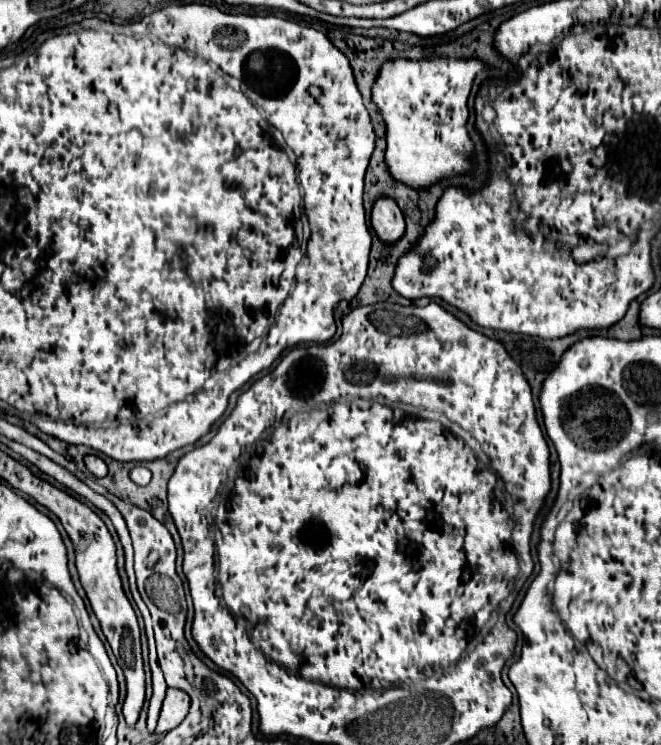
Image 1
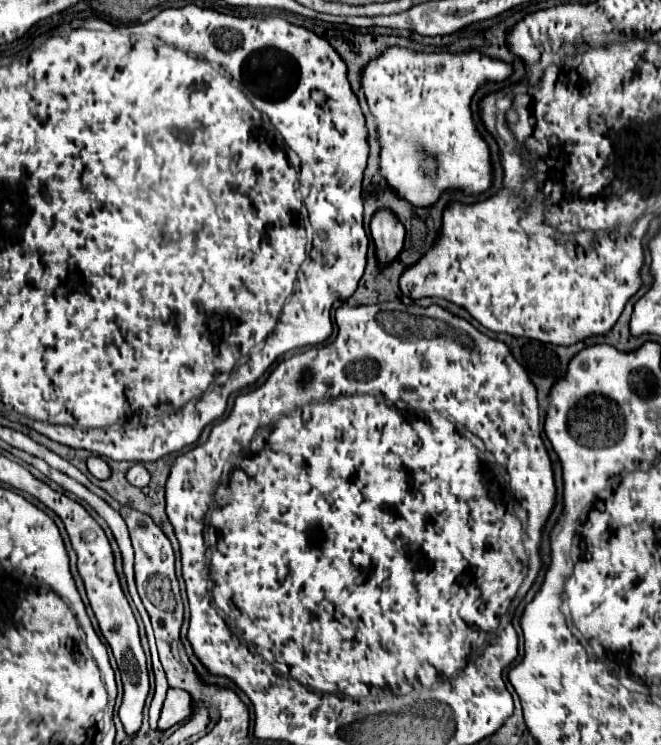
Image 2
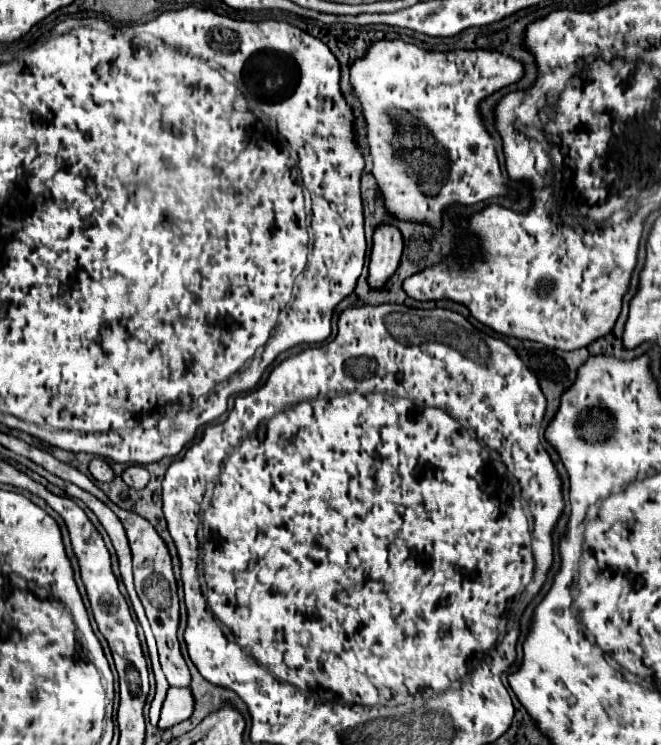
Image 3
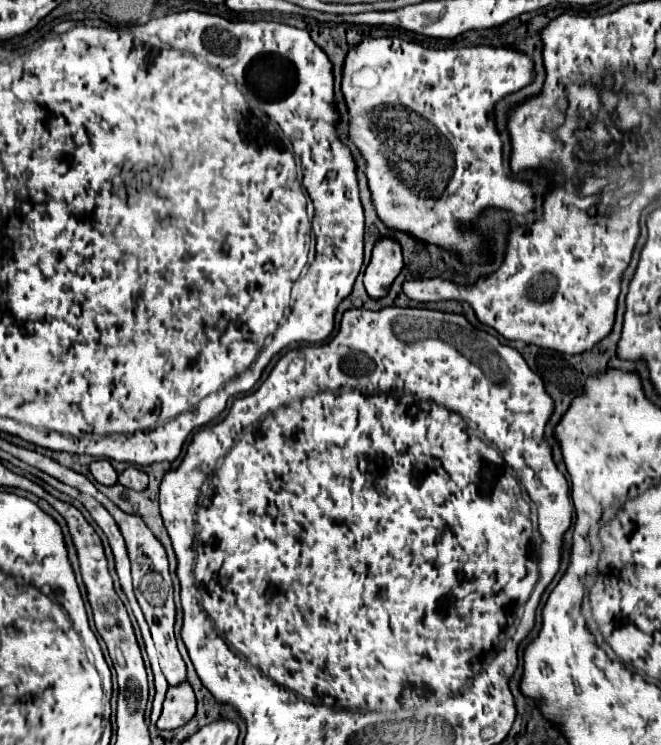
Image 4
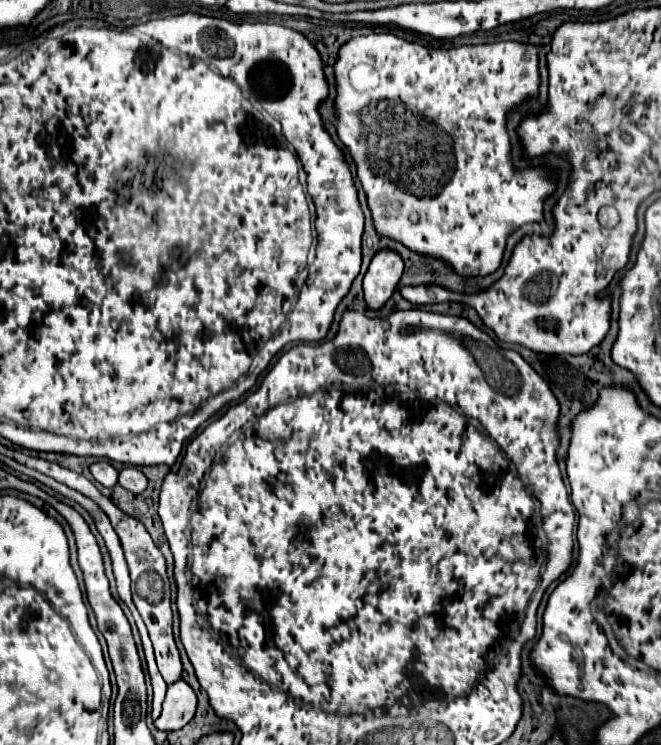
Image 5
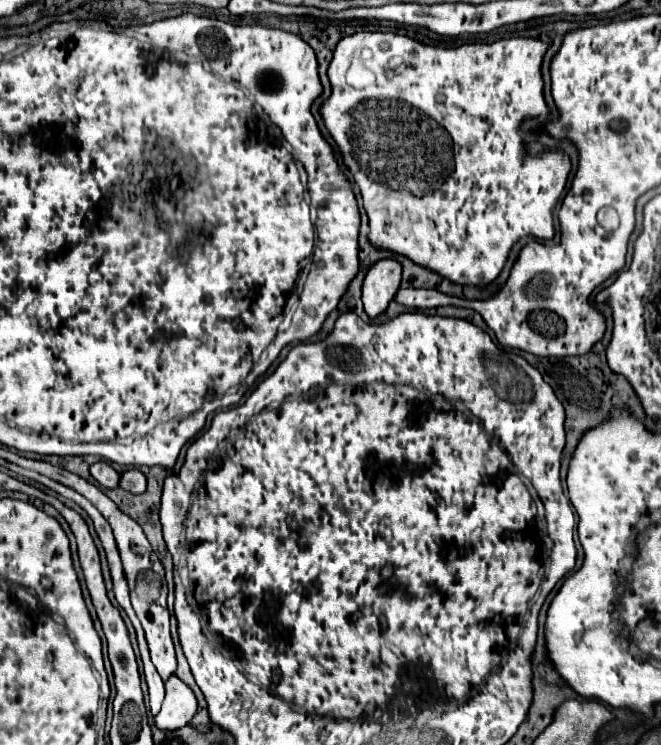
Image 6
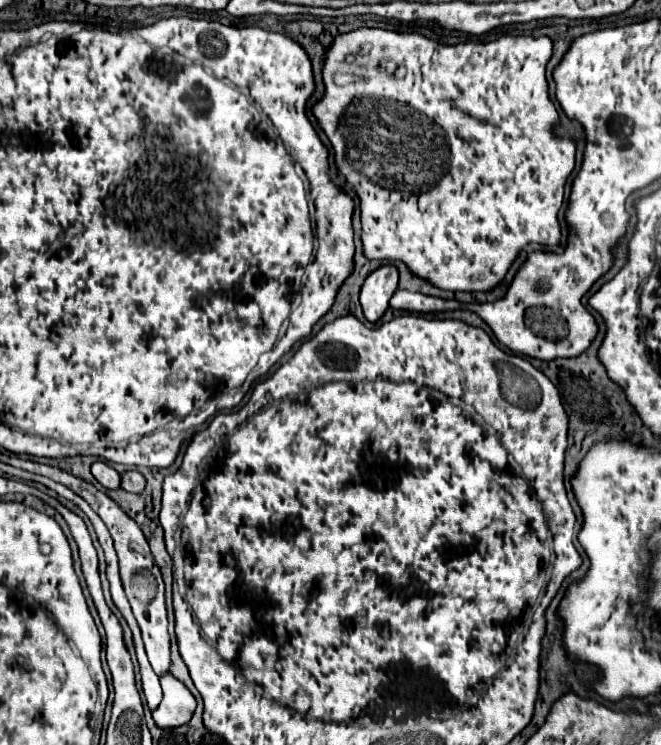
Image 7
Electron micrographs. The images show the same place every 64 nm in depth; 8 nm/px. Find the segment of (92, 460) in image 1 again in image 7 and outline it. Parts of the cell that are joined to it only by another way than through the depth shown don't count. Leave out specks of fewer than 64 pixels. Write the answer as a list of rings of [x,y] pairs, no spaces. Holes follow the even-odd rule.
[[[94,462],[92,464],[92,476],[108,490],[120,488],[120,474],[106,462]]]

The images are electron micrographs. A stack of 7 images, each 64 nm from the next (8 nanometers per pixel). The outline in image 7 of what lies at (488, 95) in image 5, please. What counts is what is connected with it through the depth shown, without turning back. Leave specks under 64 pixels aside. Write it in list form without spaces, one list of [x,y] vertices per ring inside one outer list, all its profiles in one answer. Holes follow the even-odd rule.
[[[360,28],[348,34],[336,36],[332,46],[326,52],[326,62],[322,70],[322,78],[326,84],[324,98],[314,106],[314,116],[320,128],[332,142],[336,164],[340,174],[354,186],[360,202],[362,202],[362,244],[364,254],[374,260],[402,260],[412,274],[426,278],[434,286],[450,292],[486,292],[492,290],[508,272],[510,264],[518,256],[518,252],[526,244],[540,244],[540,246],[558,246],[560,244],[560,224],[558,224],[558,210],[564,200],[564,182],[574,170],[574,156],[576,144],[566,138],[556,138],[552,134],[552,126],[558,122],[558,112],[548,98],[548,82],[546,82],[546,64],[552,56],[552,40],[546,36],[532,38],[532,36],[502,36],[494,42],[464,42],[456,46],[444,46],[434,40],[428,40],[416,32],[398,34],[388,32],[382,28]],[[356,154],[368,154],[376,160],[374,166],[368,164],[364,158],[356,158]],[[390,190],[408,192],[408,200],[392,200],[390,204]]]

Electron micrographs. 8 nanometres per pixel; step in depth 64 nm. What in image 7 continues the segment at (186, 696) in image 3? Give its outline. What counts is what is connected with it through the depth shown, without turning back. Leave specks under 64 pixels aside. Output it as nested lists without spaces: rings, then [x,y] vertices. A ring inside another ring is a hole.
[[[164,674],[160,678],[164,698],[162,704],[152,712],[152,718],[158,728],[178,728],[186,724],[194,710],[196,710],[196,698],[192,692],[172,674]]]

